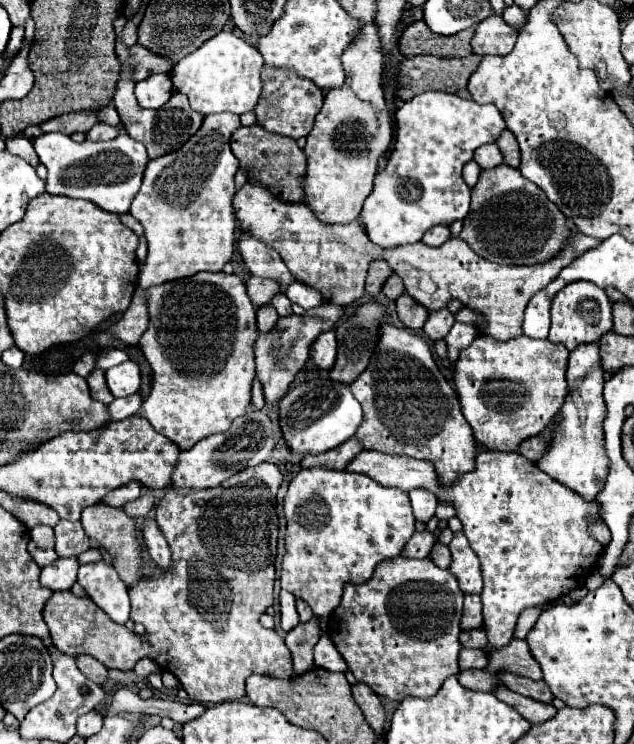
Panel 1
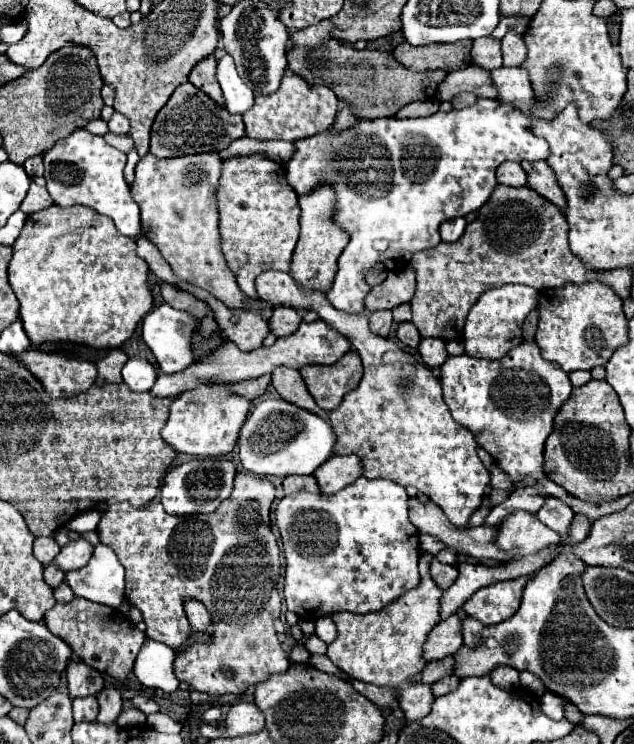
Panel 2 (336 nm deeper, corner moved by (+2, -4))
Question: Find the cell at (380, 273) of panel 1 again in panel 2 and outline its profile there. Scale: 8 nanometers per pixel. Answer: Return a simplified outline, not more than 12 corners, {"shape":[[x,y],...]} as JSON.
{"shape":[[392,311],[370,313],[370,331],[388,337]]}

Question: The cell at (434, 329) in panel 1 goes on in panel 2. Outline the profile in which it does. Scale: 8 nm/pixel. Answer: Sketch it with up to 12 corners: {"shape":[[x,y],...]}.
{"shape":[[422,339],[418,353],[428,367],[448,359],[442,339]]}

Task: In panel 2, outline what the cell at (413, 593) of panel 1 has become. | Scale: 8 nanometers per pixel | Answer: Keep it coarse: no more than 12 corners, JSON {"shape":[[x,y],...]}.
{"shape":[[422,581],[382,611],[330,615],[328,657],[352,679],[392,685],[408,721],[430,713],[412,681],[440,621],[442,591]]}

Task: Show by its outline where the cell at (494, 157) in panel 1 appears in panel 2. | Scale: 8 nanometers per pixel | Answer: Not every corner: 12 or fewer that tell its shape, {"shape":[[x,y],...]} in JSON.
{"shape":[[506,161],[498,167],[498,183],[524,187],[528,177],[520,163]]}

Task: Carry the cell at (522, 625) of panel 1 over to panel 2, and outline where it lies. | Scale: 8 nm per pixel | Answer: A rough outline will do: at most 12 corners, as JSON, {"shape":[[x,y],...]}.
{"shape":[[524,579],[476,591],[466,615],[496,625],[518,611]]}

